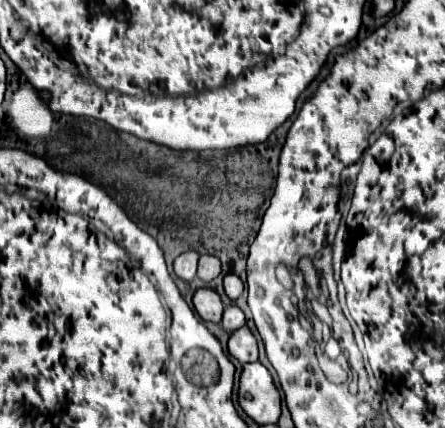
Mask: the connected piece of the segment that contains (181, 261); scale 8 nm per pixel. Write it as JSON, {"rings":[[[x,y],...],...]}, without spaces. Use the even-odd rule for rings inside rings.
{"rings":[[[195,250],[183,252],[181,256],[175,258],[175,262],[173,262],[173,272],[175,272],[183,282],[191,282],[191,280],[195,278],[197,260],[199,260],[199,254],[197,254]]]}

